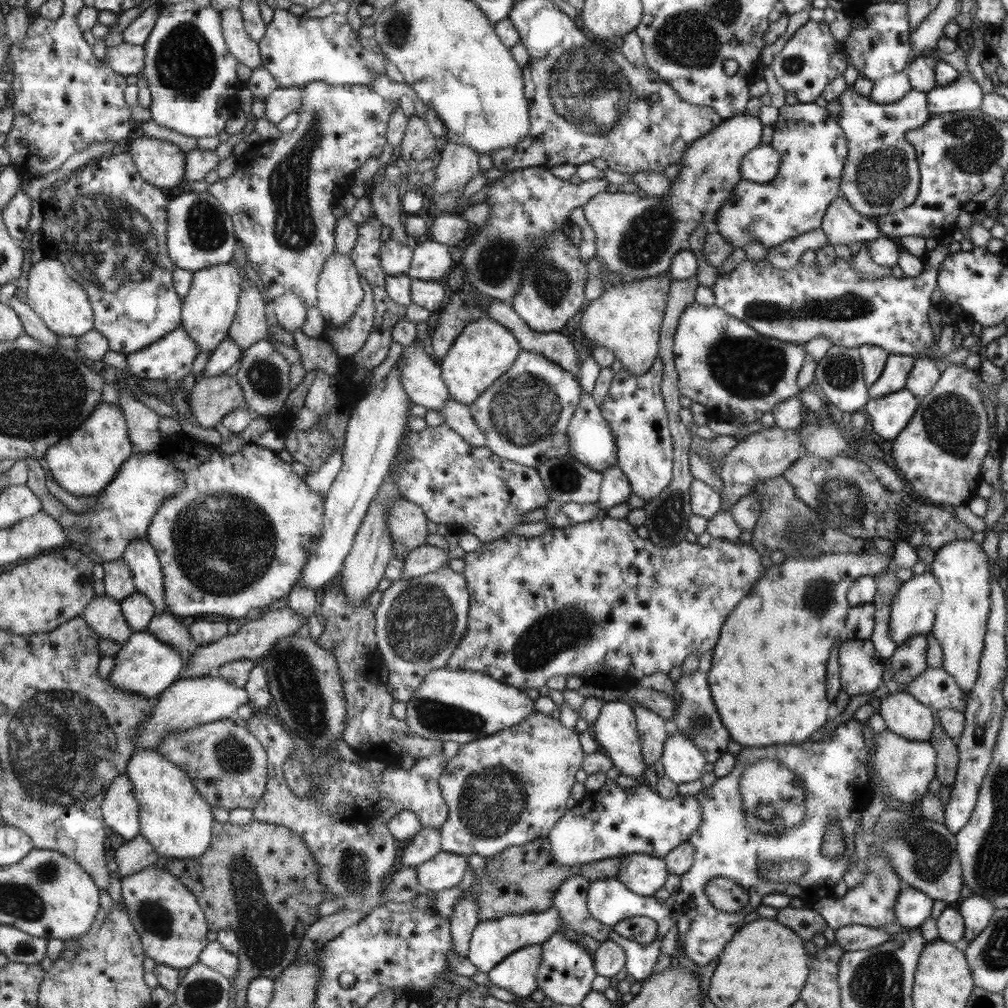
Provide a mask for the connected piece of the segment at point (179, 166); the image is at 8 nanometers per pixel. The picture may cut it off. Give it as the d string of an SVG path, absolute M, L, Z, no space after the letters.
M139 134L130 143L129 152L146 182L161 189L181 187L185 183L188 156L179 146Z

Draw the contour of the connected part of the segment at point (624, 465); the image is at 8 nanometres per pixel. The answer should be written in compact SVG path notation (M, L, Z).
M658 357L645 374L632 376L624 368L613 375L600 411L607 420L616 441L616 465L627 477L633 495L647 503L655 498L672 479L673 445L668 416L660 393L663 363Z

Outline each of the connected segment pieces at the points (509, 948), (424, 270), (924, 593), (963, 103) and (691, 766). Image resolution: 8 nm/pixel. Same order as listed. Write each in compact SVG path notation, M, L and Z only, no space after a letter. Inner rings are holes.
M549 908L540 913L508 914L495 920L479 921L469 940L466 958L479 972L490 972L504 958L524 946L545 943L555 930L562 930L563 924L556 908Z
M425 242L414 250L412 268L408 275L412 279L442 282L451 268L451 256L448 247L441 242Z
M928 571L914 575L900 583L892 596L889 611L888 637L896 646L903 645L906 640L918 634L929 633L935 620L936 608L941 600L941 587L936 578Z
M959 73L954 82L945 86L937 85L926 92L928 110L935 113L977 110L982 103L983 92L969 73Z
M669 731L668 736L664 738L659 759L664 775L679 786L701 778L705 766L703 755L691 739Z

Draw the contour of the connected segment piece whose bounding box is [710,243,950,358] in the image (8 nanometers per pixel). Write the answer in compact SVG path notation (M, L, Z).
M939 243L933 250L925 252L924 267L917 276L901 278L892 275L883 278L861 276L850 267L850 259L843 261L835 258L827 267L821 267L817 262L811 266L803 266L799 260L791 270L777 270L764 258L757 262L744 259L731 271L719 274L710 286L710 290L716 308L723 310L737 321L747 323L757 331L757 334L769 338L804 345L811 338L824 336L829 338L833 345L857 348L870 344L882 348L888 354L909 355L916 358L917 353L926 350L933 341L927 312L929 307L934 305L929 296L935 290L940 265L949 254L949 250Z

